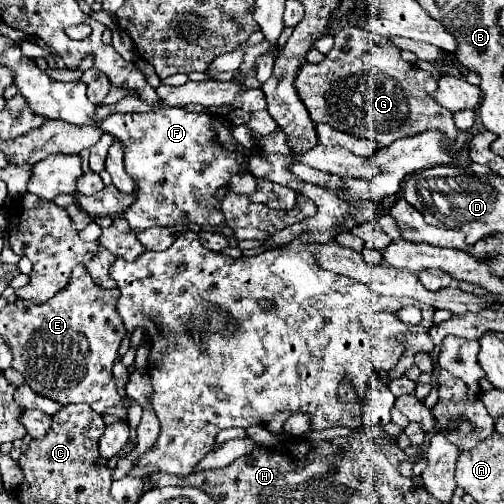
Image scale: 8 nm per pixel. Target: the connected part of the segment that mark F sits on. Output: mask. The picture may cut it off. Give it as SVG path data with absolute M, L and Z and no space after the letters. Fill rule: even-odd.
M165 108L147 114L113 114L99 124L125 146L125 172L135 180L135 202L125 210L125 220L133 232L143 232L153 226L197 224L197 226L223 226L221 190L227 190L231 176L249 172L251 150L233 138L235 124L227 118L187 112L185 108Z

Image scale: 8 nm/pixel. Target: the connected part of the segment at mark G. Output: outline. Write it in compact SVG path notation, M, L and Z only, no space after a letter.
M345 26L335 36L335 44L321 64L303 62L295 88L313 122L369 138L379 146L389 146L399 138L415 136L427 128L439 128L447 136L455 136L457 132L453 114L431 100L431 92L437 88L433 72L405 62L395 44L365 28Z

